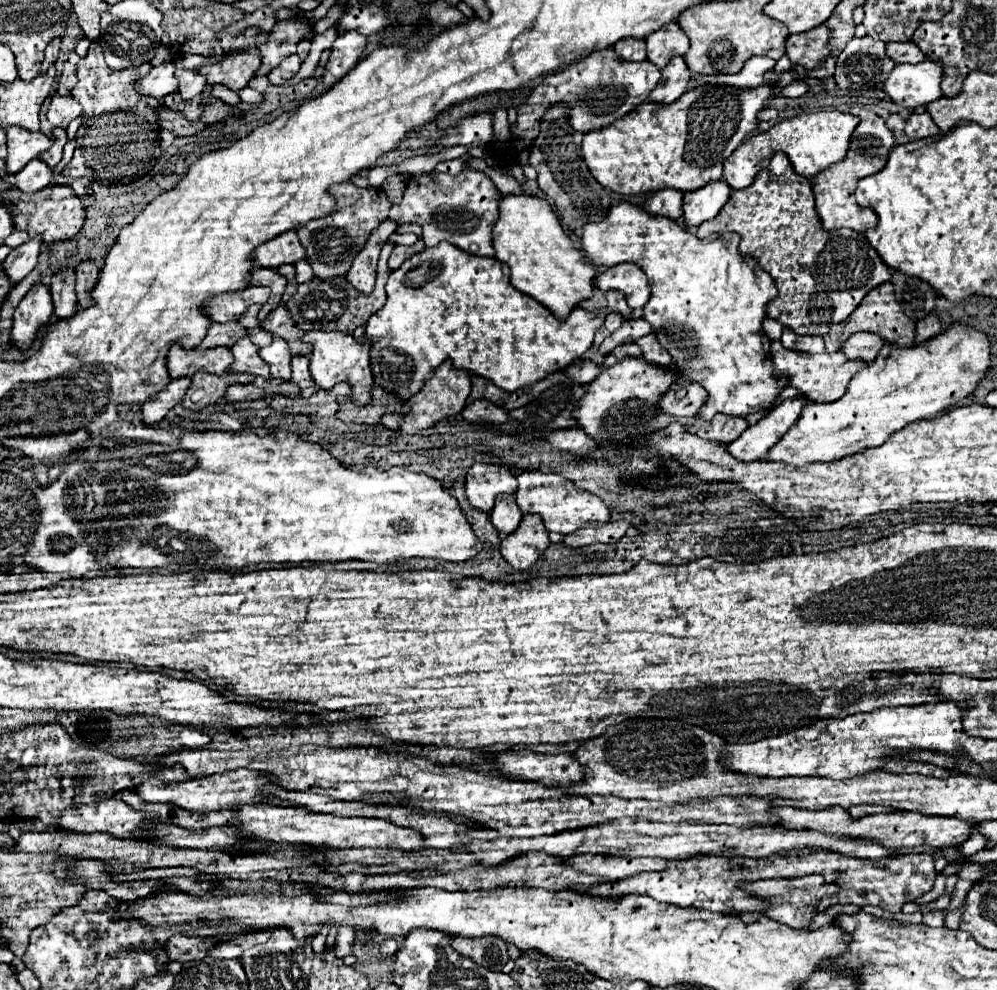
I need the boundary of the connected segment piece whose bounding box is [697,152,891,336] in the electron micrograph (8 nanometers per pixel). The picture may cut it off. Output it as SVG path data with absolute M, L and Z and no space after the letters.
M783 152L775 154L771 164L757 174L755 182L749 188L733 190L721 214L697 228L697 238L703 240L729 230L741 236L741 254L755 258L763 266L763 270L769 272L775 280L779 296L771 302L771 306L767 306L767 316L781 322L785 328L793 330L799 336L825 336L833 324L849 318L849 314L859 306L869 290L891 280L889 268L883 264L883 260L863 234L853 230L839 230L837 236L835 232L827 232L821 226L821 218L817 218L815 198L811 192L811 180L795 174L791 162Z

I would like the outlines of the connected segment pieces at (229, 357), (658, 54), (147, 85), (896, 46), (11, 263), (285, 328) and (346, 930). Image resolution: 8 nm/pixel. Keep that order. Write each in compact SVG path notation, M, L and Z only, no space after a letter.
M175 344L167 354L167 372L171 378L193 376L195 372L209 372L209 374L223 374L233 362L233 354L229 348L211 348L211 350L183 350Z
M669 22L661 26L661 30L649 34L645 42L647 42L647 60L651 60L659 70L663 70L671 58L683 56L689 50L689 38L675 22Z
M167 62L167 64L161 64L161 66L155 66L147 76L139 78L135 82L135 90L137 94L141 96L151 96L151 98L165 98L167 94L175 92L177 90L177 78L175 78L175 66L173 62Z
M889 42L885 54L889 54L889 58L893 58L893 62L897 64L919 64L921 60L925 60L921 50L913 42Z
M33 238L27 240L25 244L21 244L19 248L13 248L11 254L5 258L5 262L1 264L9 282L17 284L21 282L37 264L37 256L41 250L41 238Z
M277 306L263 322L261 322L261 328L271 332L273 336L277 338L283 338L287 344L289 344L289 352L293 356L309 356L311 354L311 344L305 344L301 340L303 332L295 326L289 310L285 306Z
M340 926L336 936L336 956L340 959L352 953L354 931L348 926Z

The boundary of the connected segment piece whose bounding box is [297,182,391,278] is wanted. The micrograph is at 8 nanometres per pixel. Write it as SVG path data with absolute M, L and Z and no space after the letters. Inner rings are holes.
M341 182L337 186L331 186L329 194L335 196L333 212L323 220L313 220L297 228L297 236L305 248L305 258L317 278L345 276L355 256L369 240L371 230L377 228L389 216L391 210L389 198L377 188L357 188L351 182Z

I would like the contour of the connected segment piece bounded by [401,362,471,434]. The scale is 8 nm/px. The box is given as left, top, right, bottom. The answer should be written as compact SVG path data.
M449 362L441 364L431 380L425 384L425 388L415 394L413 398L409 398L409 412L403 416L403 422L401 422L401 432L405 434L419 434L421 430L425 428L431 428L435 426L437 422L445 420L445 418L451 418L451 416L457 416L465 404L467 404L467 396L471 392L471 380L469 380L469 374L465 370L455 370Z

